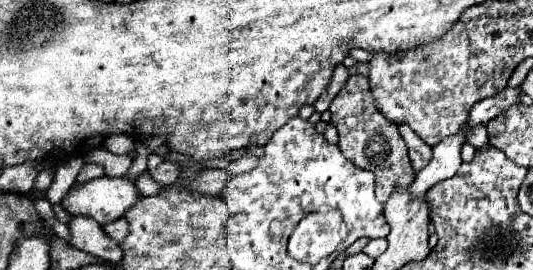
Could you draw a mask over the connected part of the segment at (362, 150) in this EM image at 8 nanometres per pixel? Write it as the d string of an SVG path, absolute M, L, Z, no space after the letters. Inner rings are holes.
M361 74L349 76L345 86L333 98L329 112L331 112L331 122L339 132L339 148L343 156L349 158L359 168L371 170L377 176L375 196L379 202L387 202L387 198L395 188L407 188L413 182L415 170L411 168L407 144L399 134L399 128L391 124L387 118L383 118L381 112L377 112L365 76Z

